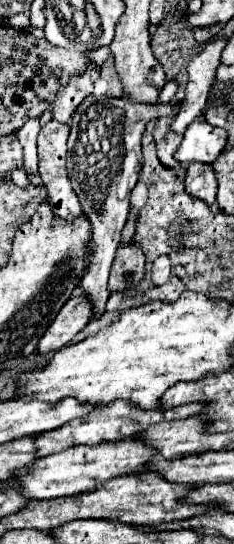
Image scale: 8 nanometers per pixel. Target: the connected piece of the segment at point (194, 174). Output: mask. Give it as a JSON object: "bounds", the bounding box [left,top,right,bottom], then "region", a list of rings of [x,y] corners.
{"bounds":[185,164,217,206],"region":[[[191,164],[187,168],[185,190],[187,190],[187,194],[191,194],[191,196],[207,202],[209,206],[213,206],[215,204],[217,182],[215,182],[211,164]]]}

